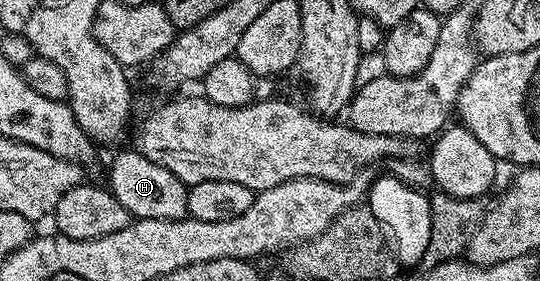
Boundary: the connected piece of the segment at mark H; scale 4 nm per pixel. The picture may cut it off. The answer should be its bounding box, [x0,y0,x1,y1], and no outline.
[108,150,188,219]

